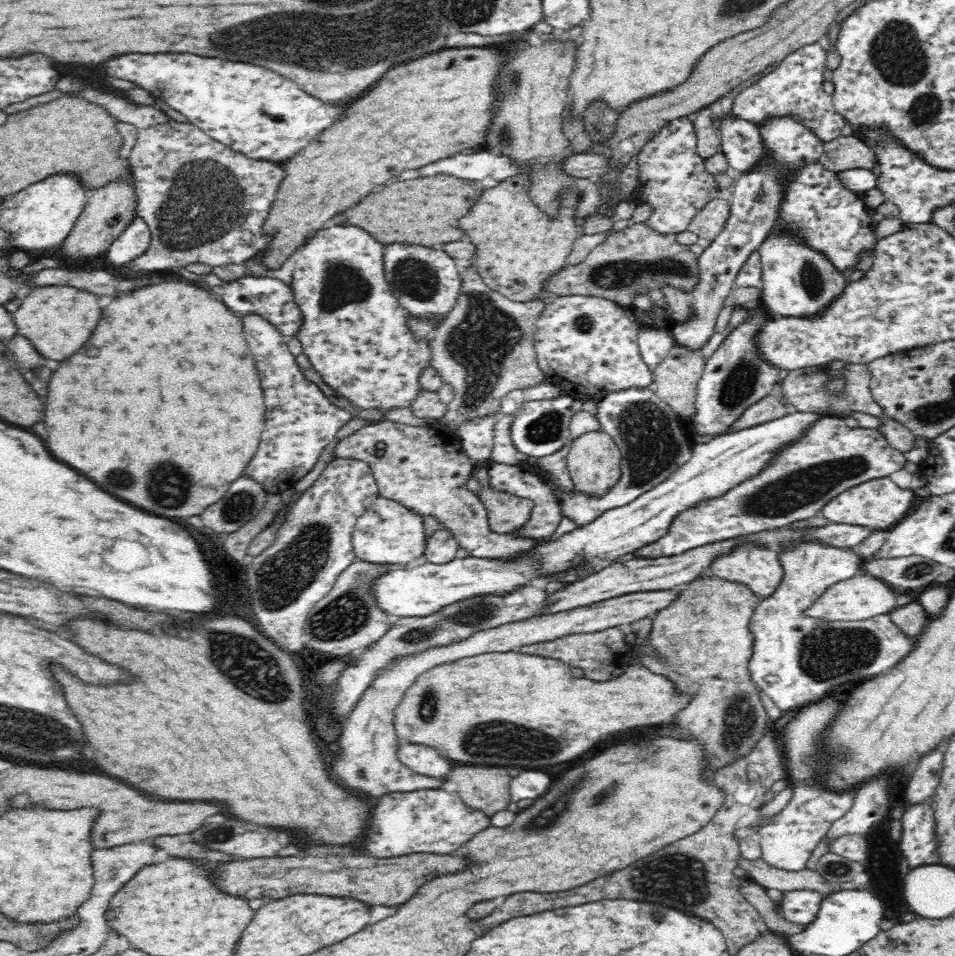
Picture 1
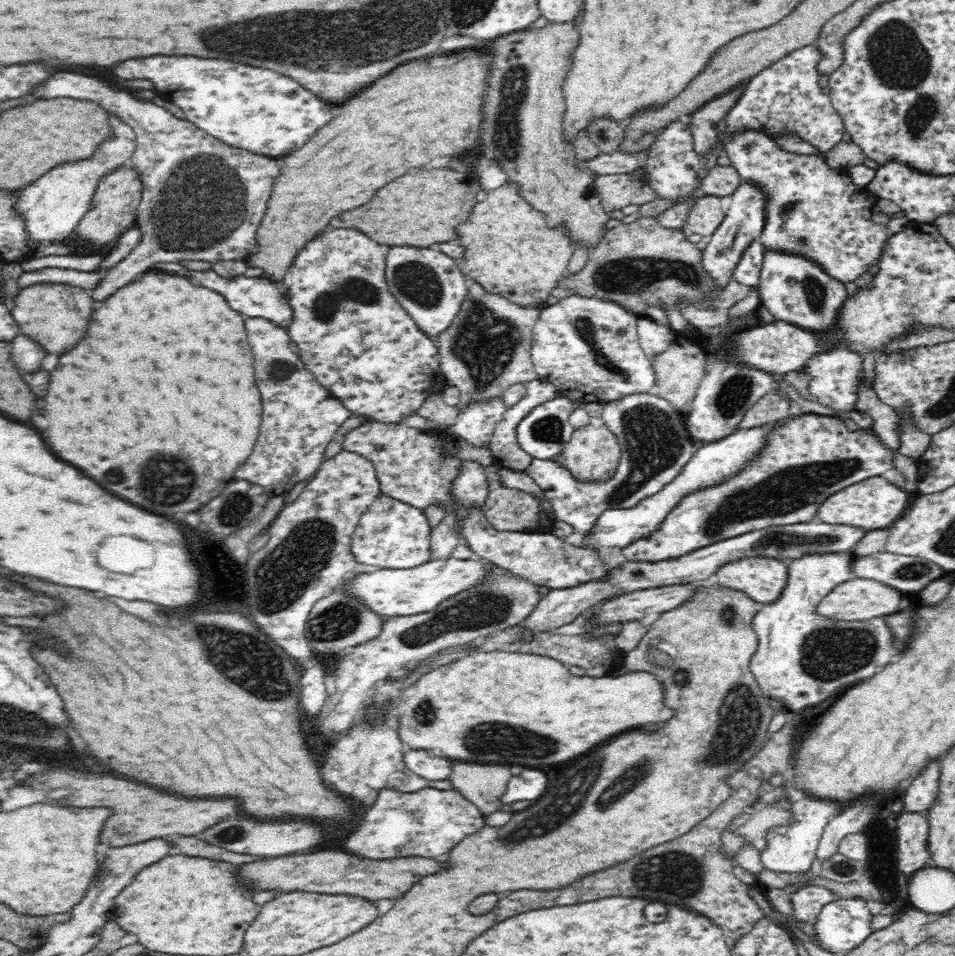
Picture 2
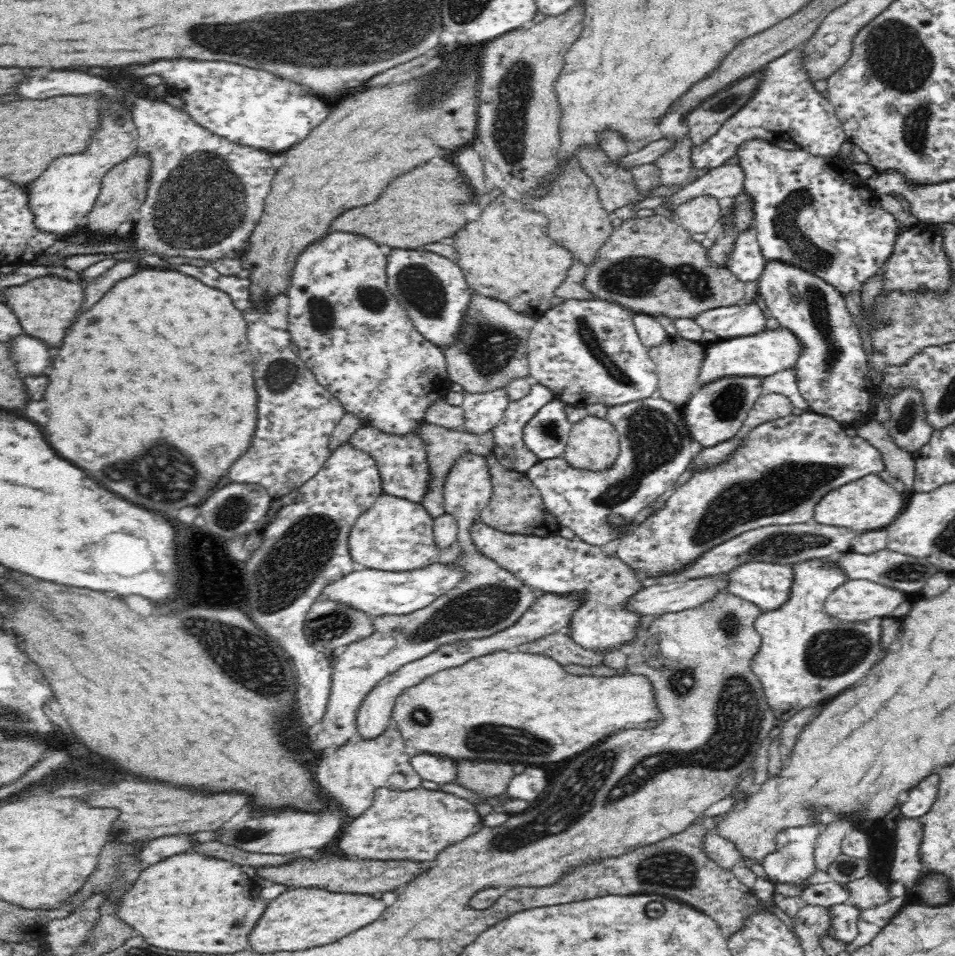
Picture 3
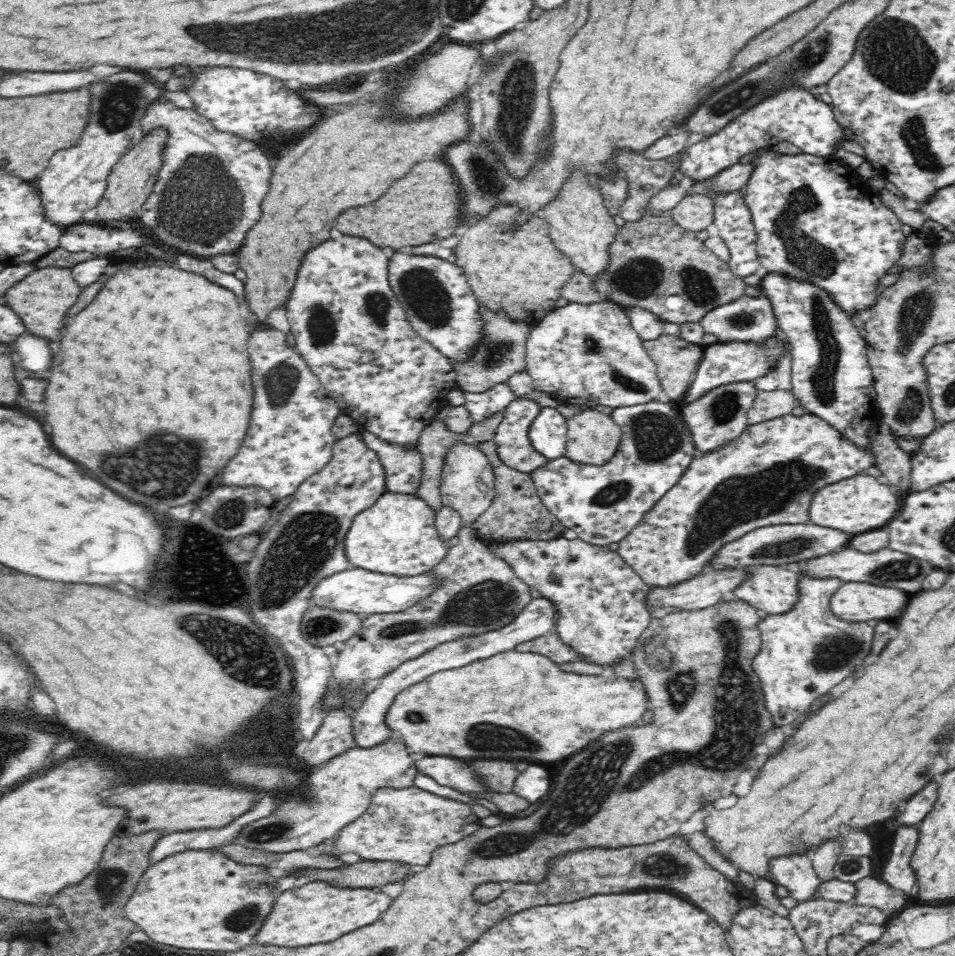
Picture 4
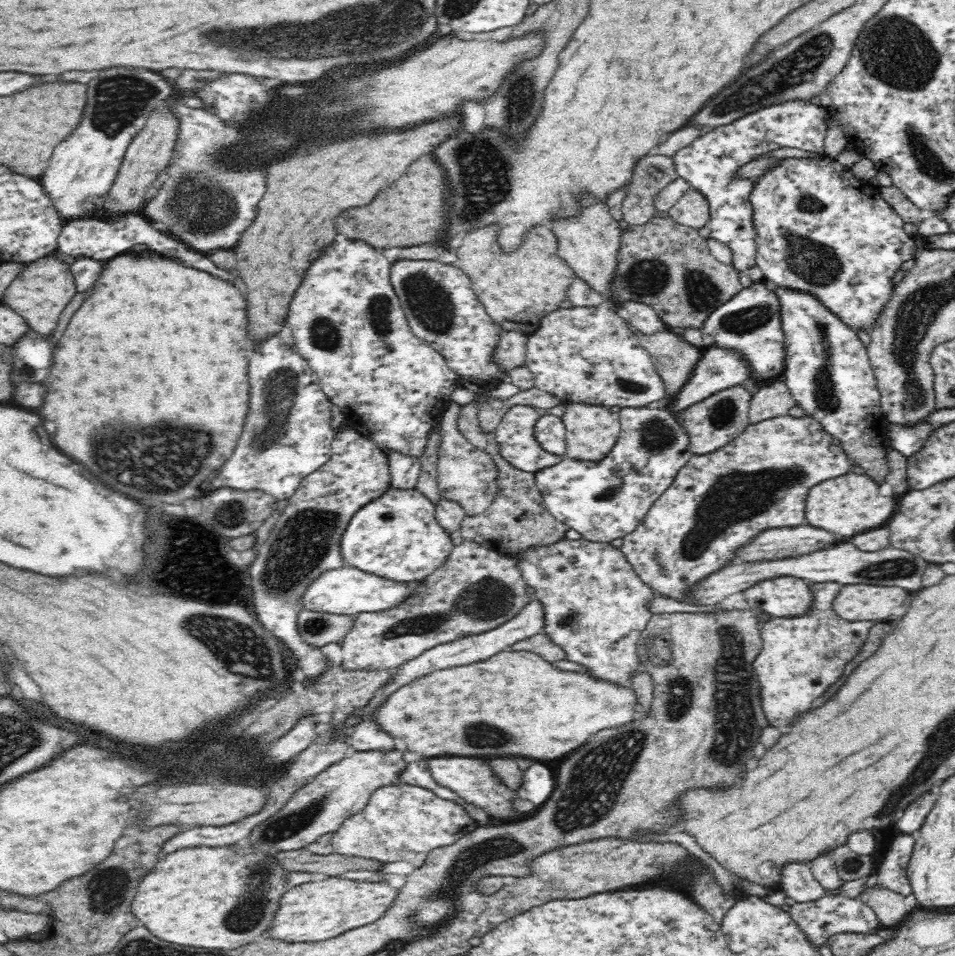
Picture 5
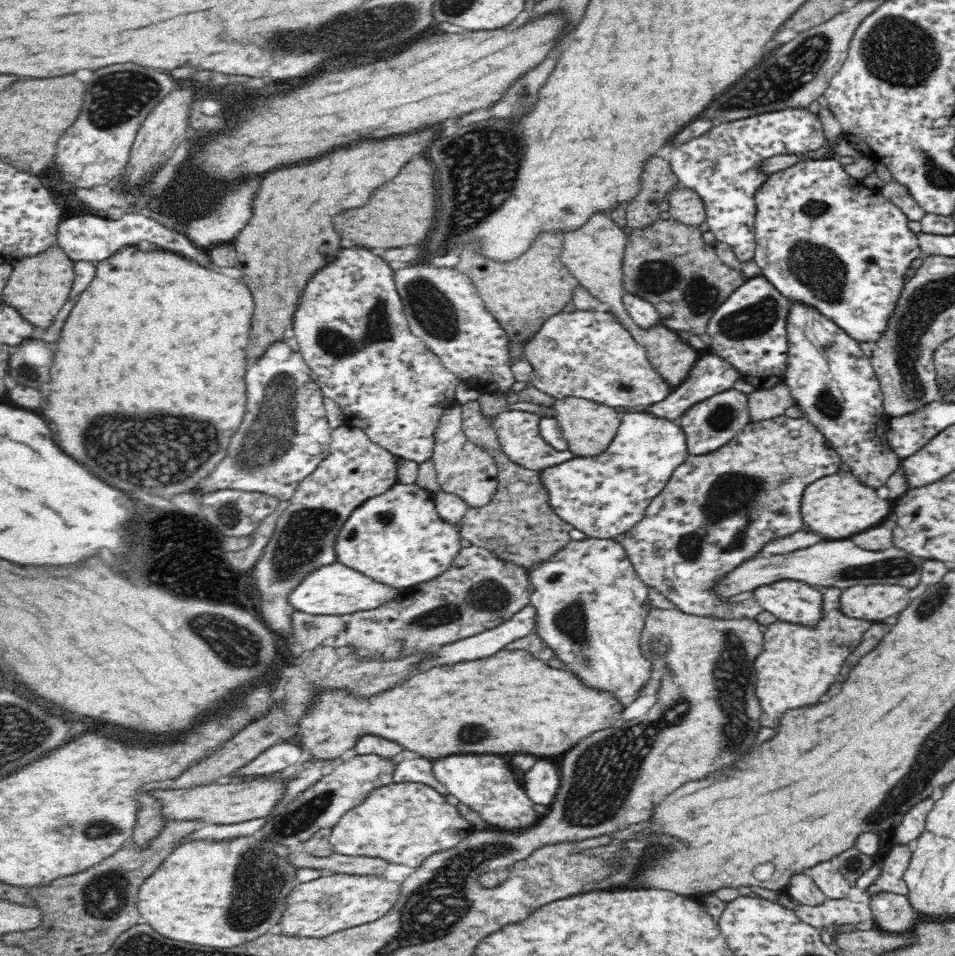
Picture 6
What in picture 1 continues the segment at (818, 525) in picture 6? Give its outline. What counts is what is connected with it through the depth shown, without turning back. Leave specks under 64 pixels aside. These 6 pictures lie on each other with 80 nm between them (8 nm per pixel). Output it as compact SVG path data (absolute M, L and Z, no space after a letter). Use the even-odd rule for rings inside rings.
M890 477L875 478L853 486L841 492L826 503L820 510L821 514L832 523L858 524L868 528L888 528L900 522L914 504L915 492L912 489L902 489Z

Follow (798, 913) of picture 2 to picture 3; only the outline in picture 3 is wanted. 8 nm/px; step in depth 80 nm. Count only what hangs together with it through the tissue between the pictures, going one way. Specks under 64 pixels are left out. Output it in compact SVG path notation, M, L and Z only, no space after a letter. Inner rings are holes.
M836 881L829 883L813 883L802 889L798 895L798 904L801 907L806 905L828 907L832 904L846 903L848 891L844 885Z

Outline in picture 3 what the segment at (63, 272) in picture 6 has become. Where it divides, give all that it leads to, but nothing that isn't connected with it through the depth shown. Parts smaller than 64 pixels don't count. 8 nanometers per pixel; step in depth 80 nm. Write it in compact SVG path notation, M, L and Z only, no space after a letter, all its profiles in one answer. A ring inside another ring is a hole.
M45 276L32 279L22 286L6 288L4 296L6 296L10 310L14 310L14 314L18 316L18 320L28 336L40 338L48 346L58 348L58 346L62 346L66 330L72 326L74 318L78 314L82 314L80 306L84 300L84 288L80 283L68 282L60 277Z

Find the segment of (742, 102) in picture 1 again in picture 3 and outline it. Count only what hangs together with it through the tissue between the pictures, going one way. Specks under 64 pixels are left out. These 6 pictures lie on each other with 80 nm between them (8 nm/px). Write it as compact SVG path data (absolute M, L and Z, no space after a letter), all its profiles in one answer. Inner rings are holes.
M794 49L771 60L762 70L758 86L748 102L734 112L724 124L703 145L693 147L693 166L707 168L726 164L728 158L736 156L736 148L752 138L767 140L774 144L787 140L797 143L800 148L816 156L836 155L840 146L847 140L842 123L835 115L831 102L820 95L814 87L813 78L805 69L807 54L801 49Z

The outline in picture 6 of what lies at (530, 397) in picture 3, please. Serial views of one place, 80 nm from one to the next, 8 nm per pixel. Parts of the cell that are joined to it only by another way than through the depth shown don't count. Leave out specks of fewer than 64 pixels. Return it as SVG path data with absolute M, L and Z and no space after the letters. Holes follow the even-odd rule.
M512 409L502 411L492 422L502 453L512 462L523 466L523 468L538 472L562 464L562 462L575 457L568 449L559 451L544 441L538 430L540 419L541 417L535 413Z

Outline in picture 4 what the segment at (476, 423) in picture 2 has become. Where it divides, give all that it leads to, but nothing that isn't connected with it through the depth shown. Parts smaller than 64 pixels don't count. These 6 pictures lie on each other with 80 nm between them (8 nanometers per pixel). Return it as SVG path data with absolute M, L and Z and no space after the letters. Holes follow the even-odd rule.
M508 382L497 384L486 392L468 392L466 390L463 395L463 405L470 413L472 425L483 423L492 415L504 412L508 404L517 399Z

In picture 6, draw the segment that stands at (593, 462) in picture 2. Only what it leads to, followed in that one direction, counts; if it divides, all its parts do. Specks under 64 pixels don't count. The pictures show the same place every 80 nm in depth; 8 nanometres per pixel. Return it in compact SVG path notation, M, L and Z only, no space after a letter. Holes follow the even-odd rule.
M566 397L556 399L555 419L563 430L563 437L567 440L568 450L576 457L593 457L605 452L616 436L621 423L621 413L612 407L599 405L596 401L580 399L580 397Z

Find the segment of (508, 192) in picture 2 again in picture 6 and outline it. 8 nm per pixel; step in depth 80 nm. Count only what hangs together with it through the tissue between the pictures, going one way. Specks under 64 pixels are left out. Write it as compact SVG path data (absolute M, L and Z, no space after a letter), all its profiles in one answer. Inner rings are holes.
M544 232L536 235L528 250L519 258L509 262L499 262L478 252L478 244L466 244L460 252L460 262L455 269L462 271L474 283L478 295L484 301L485 309L501 324L508 336L520 337L522 343L527 338L534 337L541 324L553 314L564 310L564 306L571 302L573 289L579 282L574 275L562 263L562 236L556 232Z

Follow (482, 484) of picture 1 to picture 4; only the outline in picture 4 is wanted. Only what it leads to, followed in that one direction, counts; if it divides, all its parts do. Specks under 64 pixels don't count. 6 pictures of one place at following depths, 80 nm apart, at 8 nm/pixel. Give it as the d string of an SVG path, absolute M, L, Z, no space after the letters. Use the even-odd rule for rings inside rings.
M493 440L482 443L479 449L486 454L492 465L495 496L490 506L472 523L475 536L478 539L495 538L495 540L514 540L514 538L550 540L562 537L565 526L542 504L531 474L518 472L506 466L498 457L496 443Z

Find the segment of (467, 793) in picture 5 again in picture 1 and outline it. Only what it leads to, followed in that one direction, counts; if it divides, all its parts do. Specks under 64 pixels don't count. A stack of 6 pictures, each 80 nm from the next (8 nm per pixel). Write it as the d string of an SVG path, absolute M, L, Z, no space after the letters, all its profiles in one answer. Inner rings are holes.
M399 742L397 755L402 764L414 772L432 778L448 778L455 765L450 759L442 757L434 748L408 742Z

